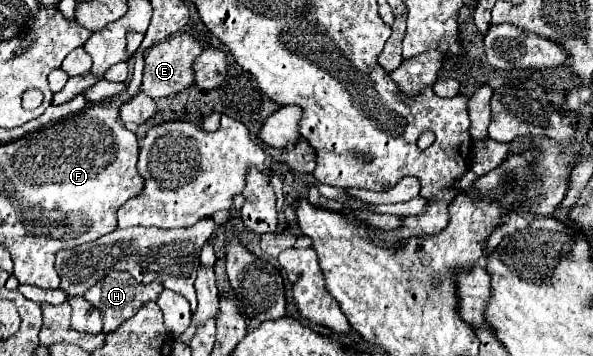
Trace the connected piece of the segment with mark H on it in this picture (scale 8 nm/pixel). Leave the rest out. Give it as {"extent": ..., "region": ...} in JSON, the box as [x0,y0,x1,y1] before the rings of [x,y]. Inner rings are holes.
{"extent":[84,272,162,332],"region":[[[110,272],[90,288],[84,298],[92,302],[104,320],[104,332],[114,332],[124,320],[132,318],[138,308],[150,300],[158,300],[162,284],[138,284],[128,272]]]}

